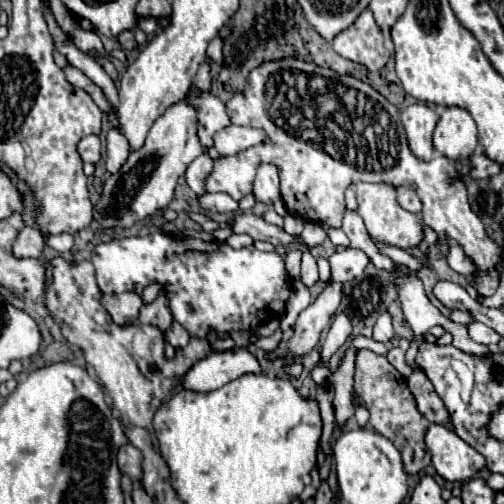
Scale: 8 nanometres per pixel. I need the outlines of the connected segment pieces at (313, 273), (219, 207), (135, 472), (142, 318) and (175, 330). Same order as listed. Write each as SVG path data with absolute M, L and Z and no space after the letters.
M304 249L302 255L302 273L300 273L300 281L306 287L312 287L318 281L318 267L316 267L316 259Z
M204 193L204 195L198 195L196 199L198 199L198 205L206 211L218 211L218 213L236 211L236 201L226 193Z
M130 443L118 451L118 463L120 463L122 473L128 473L132 477L140 475L140 451L132 447Z
M158 295L158 299L150 305L144 305L140 309L140 315L138 315L138 321L140 323L148 323L148 325L156 325L158 329L166 331L170 325L172 325L172 313L168 309L168 301L164 295Z
M174 323L166 333L164 333L164 337L168 339L168 343L172 345L172 347L184 347L184 345L188 345L188 333L178 325L178 323Z

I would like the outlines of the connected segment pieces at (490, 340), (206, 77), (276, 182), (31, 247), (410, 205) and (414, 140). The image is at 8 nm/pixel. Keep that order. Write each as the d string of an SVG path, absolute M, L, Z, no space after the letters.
M480 321L468 323L468 333L476 343L482 343L482 345L496 345L500 341L500 335Z
M206 63L200 65L196 77L194 77L194 85L202 91L210 91L210 67Z
M262 163L258 167L252 195L256 197L258 203L266 203L266 205L276 203L280 199L280 179L278 179L278 169L274 165Z
M24 227L14 241L14 257L20 257L20 259L24 257L40 259L42 249L44 249L44 237L34 227Z
M398 187L398 203L406 209L406 211L412 211L412 213L420 213L422 211L422 203L420 199L416 197L416 193L408 187Z
M414 103L402 111L402 123L406 127L408 143L412 153L418 159L430 161L434 155L434 145L432 145L432 133L438 123L438 115L422 103Z

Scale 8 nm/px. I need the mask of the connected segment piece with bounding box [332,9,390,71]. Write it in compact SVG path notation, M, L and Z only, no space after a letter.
M366 9L352 27L344 29L340 35L334 37L334 51L342 55L344 59L356 61L364 65L368 71L380 71L386 61L390 59L390 53L384 47L384 37L380 27L374 21L374 15L370 9Z

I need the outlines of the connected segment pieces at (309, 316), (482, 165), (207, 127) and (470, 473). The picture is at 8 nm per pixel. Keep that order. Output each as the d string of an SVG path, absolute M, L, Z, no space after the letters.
M328 283L326 289L318 295L318 299L304 309L296 319L296 333L288 341L280 341L274 351L266 353L268 361L282 359L282 357L304 357L308 355L316 345L322 329L330 323L334 317L340 299L342 299L342 287L340 283Z
M472 155L468 165L470 165L472 179L486 179L502 171L502 165L498 165L496 161L490 161L486 155Z
M196 93L196 97L192 97L192 105L196 105L200 143L204 147L212 147L214 133L230 125L230 117L226 115L224 103L212 93Z
M430 425L426 433L426 447L432 455L436 473L452 483L476 477L486 465L486 459L446 425Z

